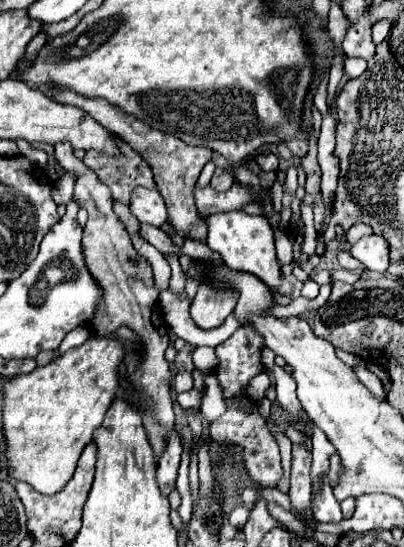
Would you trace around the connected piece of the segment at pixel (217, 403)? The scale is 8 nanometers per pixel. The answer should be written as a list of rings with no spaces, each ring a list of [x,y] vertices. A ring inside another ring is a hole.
[[[205,372],[205,384],[207,384],[207,394],[203,396],[201,412],[207,416],[209,422],[217,420],[225,412],[225,400],[221,394],[221,386],[215,380],[213,372]]]

